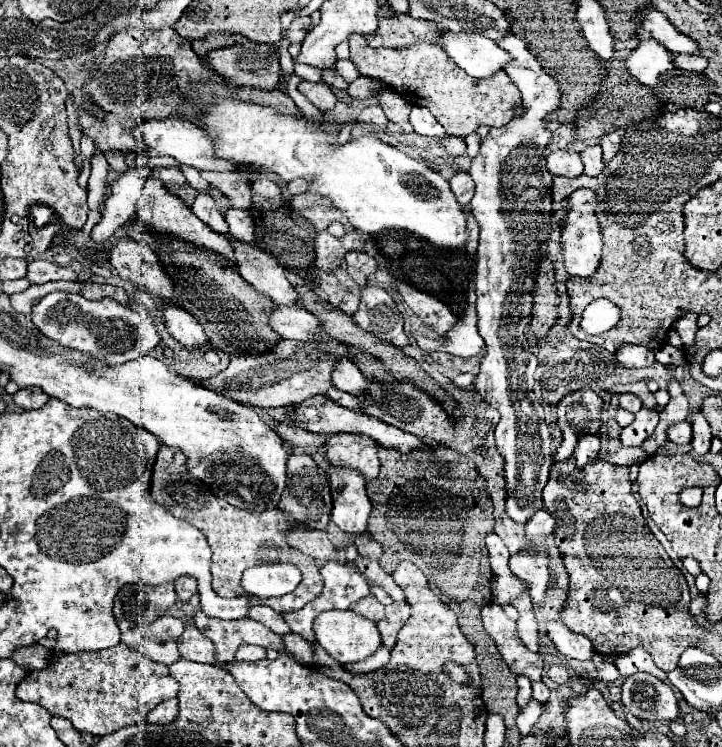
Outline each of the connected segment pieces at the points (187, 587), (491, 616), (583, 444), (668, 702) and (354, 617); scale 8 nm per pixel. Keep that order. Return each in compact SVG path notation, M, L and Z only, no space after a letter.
M179 577L175 581L175 591L177 591L177 597L181 601L191 599L197 593L197 581L195 581L195 577Z
M496 603L486 605L481 616L485 630L511 670L517 675L527 675L531 681L541 681L543 657L541 653L533 653L523 645L517 634L516 622Z
M581 435L581 441L577 443L577 449L573 453L573 457L577 459L577 465L579 467L585 467L589 461L597 459L597 453L599 453L599 447L601 447L601 441L597 435Z
M635 673L623 681L621 703L643 721L675 721L679 717L675 691L649 673Z
M325 611L319 613L313 621L313 631L317 637L317 643L339 663L353 663L353 661L361 661L369 655L373 655L379 647L381 647L381 635L377 631L377 625L373 621L369 621L367 617L361 617L353 611Z

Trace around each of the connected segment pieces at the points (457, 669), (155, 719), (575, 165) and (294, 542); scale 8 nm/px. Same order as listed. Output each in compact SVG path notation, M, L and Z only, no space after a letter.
M447 663L445 671L451 675L451 679L455 679L457 683L469 683L469 677L465 677L465 668L455 663Z
M167 699L163 703L159 703L149 715L147 715L147 723L151 725L169 725L177 719L178 715L178 699Z
M553 151L547 155L547 169L553 177L579 177L583 173L583 161L575 151Z
M297 525L287 533L287 543L293 549L297 549L305 555L311 555L319 561L335 559L339 555L339 551L333 547L333 543L329 541L325 531L311 531L311 529Z

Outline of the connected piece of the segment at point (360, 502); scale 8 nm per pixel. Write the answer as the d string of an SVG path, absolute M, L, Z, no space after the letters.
M329 459L325 461L333 497L333 523L345 533L365 533L371 513L371 501L365 493L363 473L347 465L333 465Z

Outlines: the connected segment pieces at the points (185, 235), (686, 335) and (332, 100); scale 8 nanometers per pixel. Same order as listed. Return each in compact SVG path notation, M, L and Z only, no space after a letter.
M153 175L147 177L141 197L137 201L137 213L155 231L171 233L171 235L185 239L189 243L211 243L211 247L215 247L215 253L227 253L227 259L233 261L233 247L229 245L229 239L221 237L219 233L213 233L213 229L209 229L209 225L205 225L177 195L171 195L165 189L165 185L161 183L159 177L153 177Z
M685 313L681 319L677 319L675 321L675 331L681 335L681 339L683 339L683 345L685 347L689 347L693 341L695 341L695 333L697 333L697 313Z
M303 81L299 85L299 91L321 111L329 111L335 107L337 103L337 97L335 93L331 91L331 87L325 83L325 81L317 81L317 83L311 83L311 81Z

